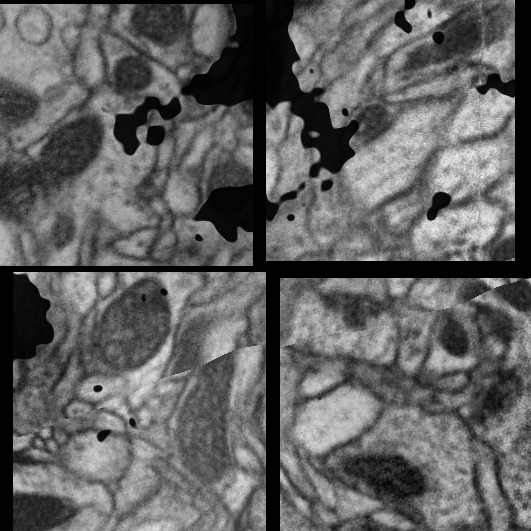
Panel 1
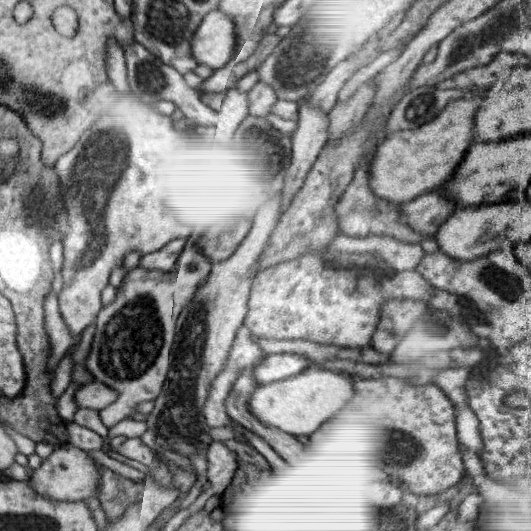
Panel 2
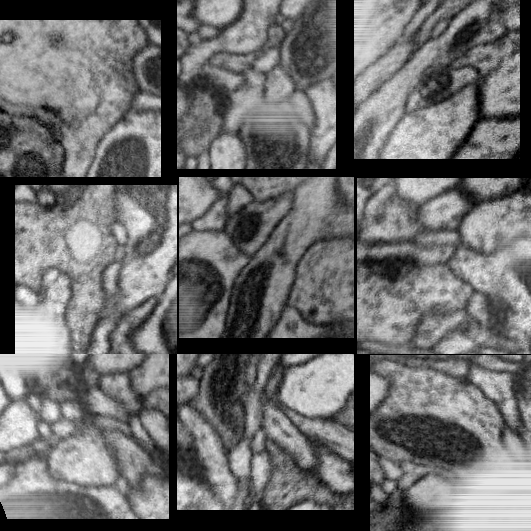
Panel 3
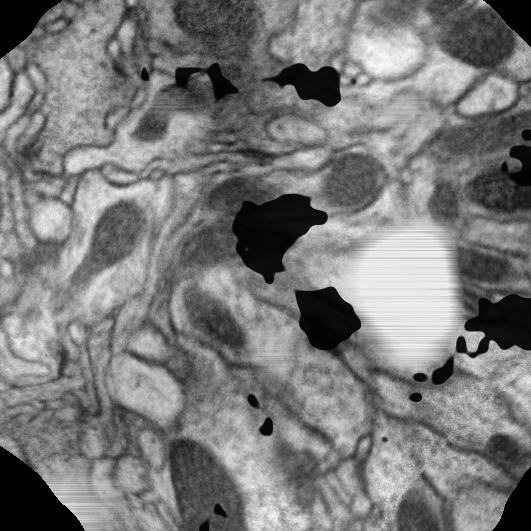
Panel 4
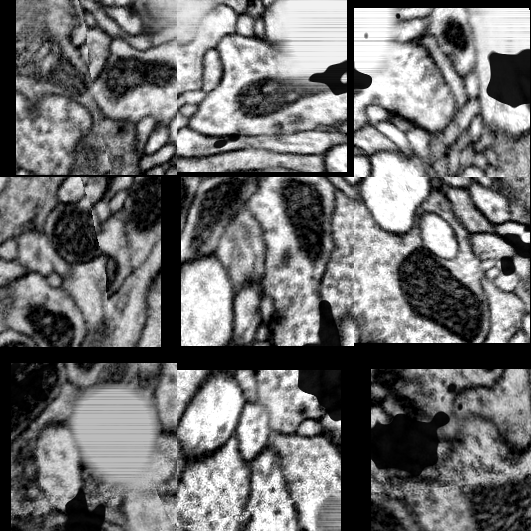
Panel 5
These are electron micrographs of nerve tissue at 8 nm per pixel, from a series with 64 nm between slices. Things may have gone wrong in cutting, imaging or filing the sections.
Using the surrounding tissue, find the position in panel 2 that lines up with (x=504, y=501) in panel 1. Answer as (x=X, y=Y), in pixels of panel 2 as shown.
(x=488, y=458)

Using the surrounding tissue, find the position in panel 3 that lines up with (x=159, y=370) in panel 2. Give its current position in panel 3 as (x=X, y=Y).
(x=216, y=321)

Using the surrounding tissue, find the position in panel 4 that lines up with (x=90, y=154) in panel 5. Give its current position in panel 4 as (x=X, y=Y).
(x=286, y=128)

